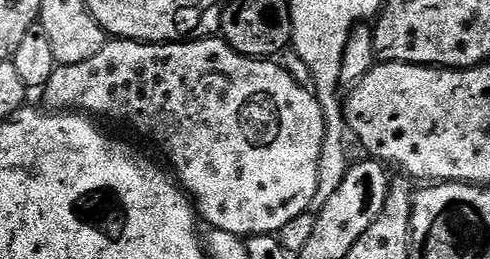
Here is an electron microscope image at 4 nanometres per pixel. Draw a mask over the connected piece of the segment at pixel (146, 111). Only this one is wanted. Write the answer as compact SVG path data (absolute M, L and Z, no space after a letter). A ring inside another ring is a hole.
M112 38L105 43L105 46L98 54L94 54L94 58L90 58L86 62L78 62L77 64L62 64L56 67L54 74L50 74L48 83L44 85L42 89L42 95L44 95L43 103L47 105L49 109L52 110L71 110L77 114L87 114L92 118L101 118L100 116L105 116L108 120L125 120L130 127L136 132L141 132L144 136L149 136L158 147L164 151L164 156L166 159L172 163L171 171L174 173L175 179L178 181L181 188L184 189L185 193L190 197L201 221L204 220L209 225L207 226L212 230L226 230L230 234L234 234L239 238L247 238L250 236L270 236L273 234L283 233L283 228L287 224L292 224L304 211L309 211L312 208L312 199L314 194L318 190L318 170L320 169L320 159L322 158L322 146L324 145L324 137L326 135L326 129L324 126L324 107L319 104L316 100L315 91L309 90L307 87L303 88L290 73L284 68L279 68L276 62L271 59L266 60L256 60L252 56L243 56L238 54L234 49L229 46L222 38L205 38L203 40L190 40L187 42L181 42L178 44L140 44L137 40L121 40L119 38Z

